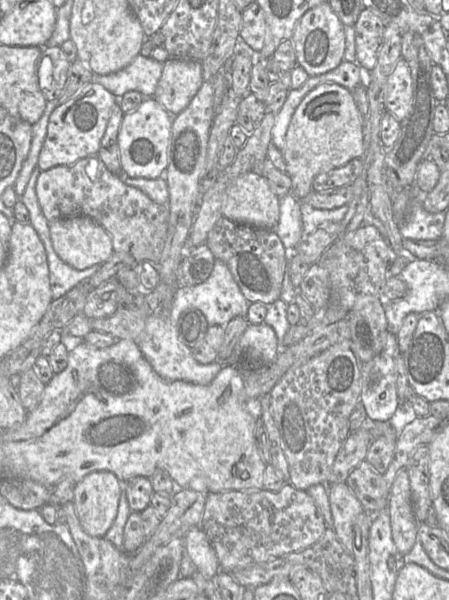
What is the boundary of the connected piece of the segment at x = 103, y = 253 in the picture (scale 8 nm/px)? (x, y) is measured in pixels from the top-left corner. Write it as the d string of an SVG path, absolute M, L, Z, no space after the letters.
M80 215L50 221L49 231L56 254L77 270L101 265L113 253L110 235L88 216Z

